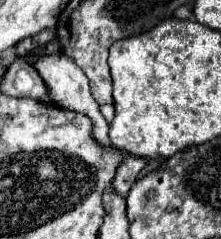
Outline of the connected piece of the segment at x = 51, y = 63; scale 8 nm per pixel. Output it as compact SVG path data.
M45 54L45 56L39 56L37 62L35 62L35 68L41 74L41 78L45 80L45 84L49 88L49 94L53 96L53 100L57 100L63 108L87 114L93 120L93 124L95 124L95 128L93 128L95 140L99 140L101 144L109 146L109 136L107 136L109 134L109 124L103 120L103 116L99 112L99 104L91 96L89 80L83 74L83 70L79 70L77 64L69 56L63 56L63 54Z

